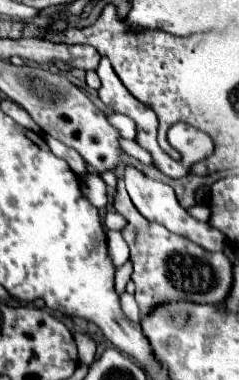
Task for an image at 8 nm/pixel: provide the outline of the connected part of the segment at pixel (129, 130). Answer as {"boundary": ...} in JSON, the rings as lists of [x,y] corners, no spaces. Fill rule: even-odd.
{"boundary":[[[113,113],[109,115],[111,117],[111,123],[115,123],[115,127],[123,133],[125,139],[137,139],[137,125],[135,121],[131,121],[127,115],[119,115],[119,113]]]}

